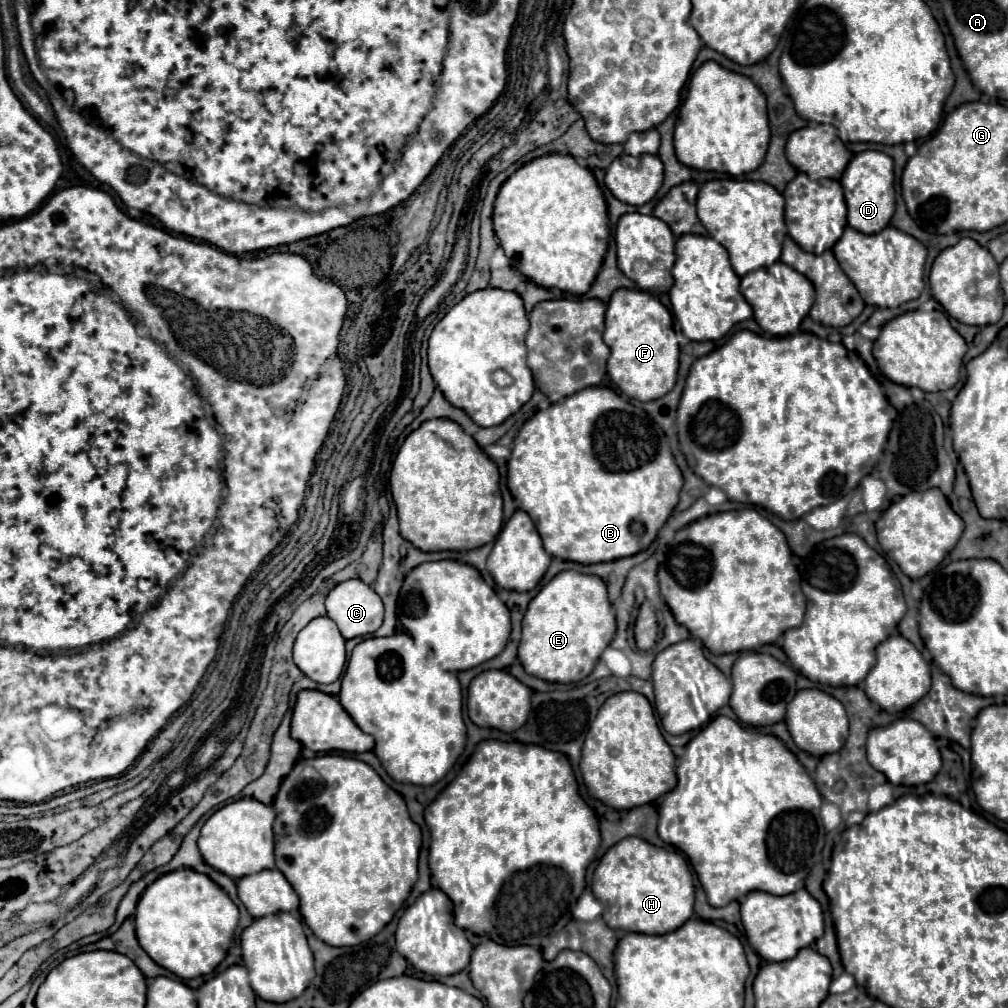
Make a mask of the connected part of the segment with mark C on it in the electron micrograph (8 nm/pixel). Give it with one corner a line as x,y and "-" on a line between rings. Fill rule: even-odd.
360,579
338,583
326,597
326,611
344,639
370,635
384,619
380,595

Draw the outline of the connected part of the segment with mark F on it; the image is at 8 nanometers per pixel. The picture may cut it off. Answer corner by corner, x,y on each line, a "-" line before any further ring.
618,289
612,293
606,309
604,343
612,351
608,359
608,377
626,397
654,401
674,387
678,341
672,329
672,315
652,293
640,289

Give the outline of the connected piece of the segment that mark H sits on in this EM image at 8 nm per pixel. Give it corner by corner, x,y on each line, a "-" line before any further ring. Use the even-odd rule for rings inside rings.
626,837
606,851
592,877
592,893
604,905
602,917
612,929
644,935
664,935
676,931
694,915
694,883
686,859
676,851
654,847
640,837

